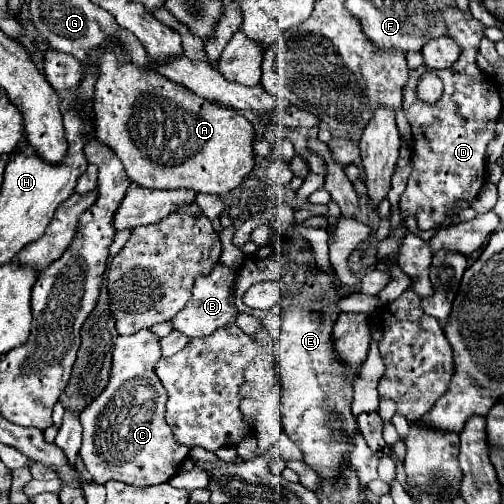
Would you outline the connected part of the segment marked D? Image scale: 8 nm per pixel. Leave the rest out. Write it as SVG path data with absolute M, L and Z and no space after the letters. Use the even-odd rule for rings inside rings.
M443 7L441 15L447 25L447 35L461 49L457 63L443 71L425 71L423 64L409 72L409 81L403 89L403 107L413 133L413 171L409 175L405 193L401 195L399 207L401 215L413 215L417 219L419 231L435 229L443 225L445 219L457 215L455 205L459 201L473 205L487 179L485 151L487 143L495 139L495 125L503 109L495 79L477 67L477 51L485 25L469 11L461 11L459 7ZM425 73L435 73L443 81L443 95L433 105L421 101L417 95L419 79Z

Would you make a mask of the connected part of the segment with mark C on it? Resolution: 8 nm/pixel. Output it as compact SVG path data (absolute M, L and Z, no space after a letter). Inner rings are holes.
M149 329L119 337L113 349L111 375L105 391L79 415L83 427L79 455L97 485L105 485L107 481L123 481L127 485L165 483L177 473L189 453L189 447L179 445L173 439L171 427L165 423L167 393L155 373L159 359L159 337Z

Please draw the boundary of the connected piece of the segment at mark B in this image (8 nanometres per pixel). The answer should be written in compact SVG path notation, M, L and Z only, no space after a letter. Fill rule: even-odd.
M217 263L215 269L213 269L213 273L209 277L199 277L195 281L191 299L171 319L173 329L179 331L179 333L183 333L183 335L187 335L187 337L203 337L203 335L211 335L219 327L235 323L237 309L233 305L233 283L235 283L235 271L227 269L223 263Z

